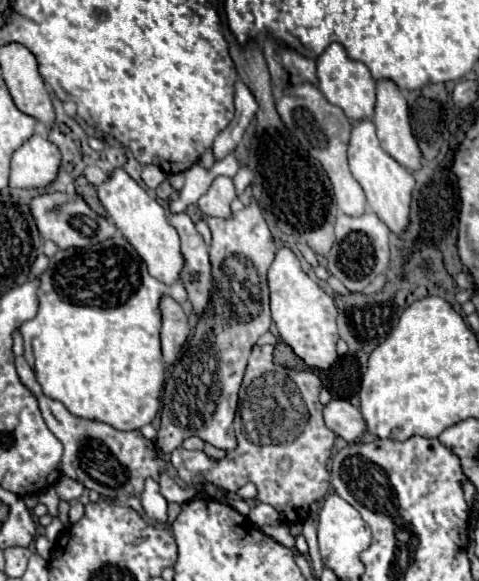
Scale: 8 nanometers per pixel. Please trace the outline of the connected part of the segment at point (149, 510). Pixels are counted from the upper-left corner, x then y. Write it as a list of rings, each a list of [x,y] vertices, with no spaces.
[[[155,480],[145,482],[145,492],[141,494],[141,504],[145,514],[153,522],[167,522],[167,500],[159,492],[159,484]]]

